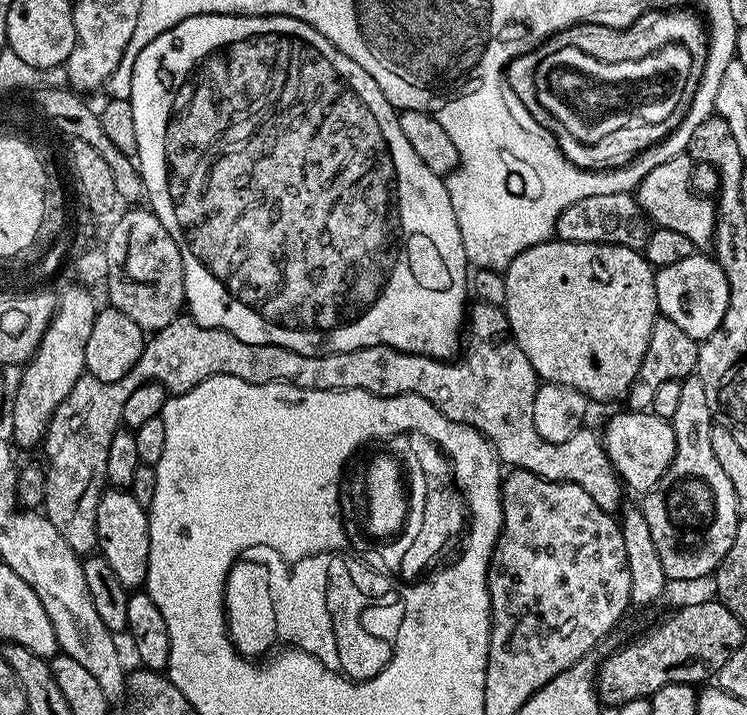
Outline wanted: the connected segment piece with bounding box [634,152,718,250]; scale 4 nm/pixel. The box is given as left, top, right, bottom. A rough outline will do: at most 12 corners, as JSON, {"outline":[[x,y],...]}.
{"outline":[[678,154],[642,178],[634,195],[659,227],[693,249],[716,238],[718,208],[693,187]]}

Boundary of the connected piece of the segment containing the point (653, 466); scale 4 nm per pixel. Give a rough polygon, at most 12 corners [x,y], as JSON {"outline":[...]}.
{"outline":[[651,411],[608,420],[602,447],[637,494],[674,458],[674,430]]}

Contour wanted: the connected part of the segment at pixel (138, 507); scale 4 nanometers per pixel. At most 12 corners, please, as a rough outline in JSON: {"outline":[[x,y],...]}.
{"outline":[[105,491],[98,548],[118,582],[148,579],[148,513],[131,493]]}

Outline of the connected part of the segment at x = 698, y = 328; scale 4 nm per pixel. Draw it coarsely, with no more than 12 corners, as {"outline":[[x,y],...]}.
{"outline":[[711,255],[655,269],[656,307],[697,342],[718,330],[728,283]]}

